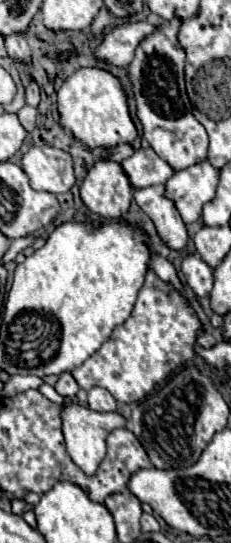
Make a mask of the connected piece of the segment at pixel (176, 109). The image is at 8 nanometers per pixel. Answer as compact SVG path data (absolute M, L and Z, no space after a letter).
M174 18L164 24L164 28L158 28L154 34L144 38L136 50L134 60L130 62L130 80L134 86L134 96L136 96L136 108L138 108L138 118L144 128L144 138L150 142L152 150L166 160L176 172L182 168L188 168L190 164L198 164L198 160L206 160L208 154L208 134L202 128L202 124L192 116L192 104L186 96L186 86L184 86L184 50L178 44L178 28L180 20Z

